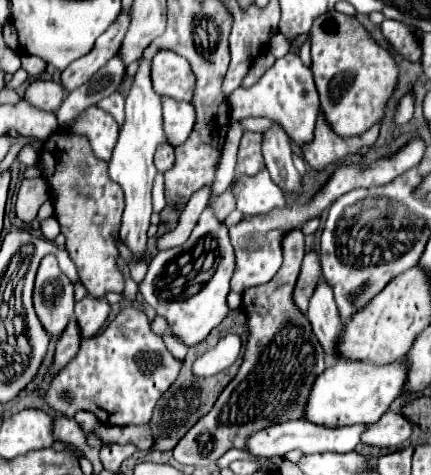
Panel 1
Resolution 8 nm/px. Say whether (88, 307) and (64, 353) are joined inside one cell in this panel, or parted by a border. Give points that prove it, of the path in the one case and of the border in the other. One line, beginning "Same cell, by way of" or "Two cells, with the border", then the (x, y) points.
Two cells, with the border (74, 318), (75, 322), (77, 322), (77, 326), (79, 326), (80, 331), (82, 332), (82, 337), (85, 338)

